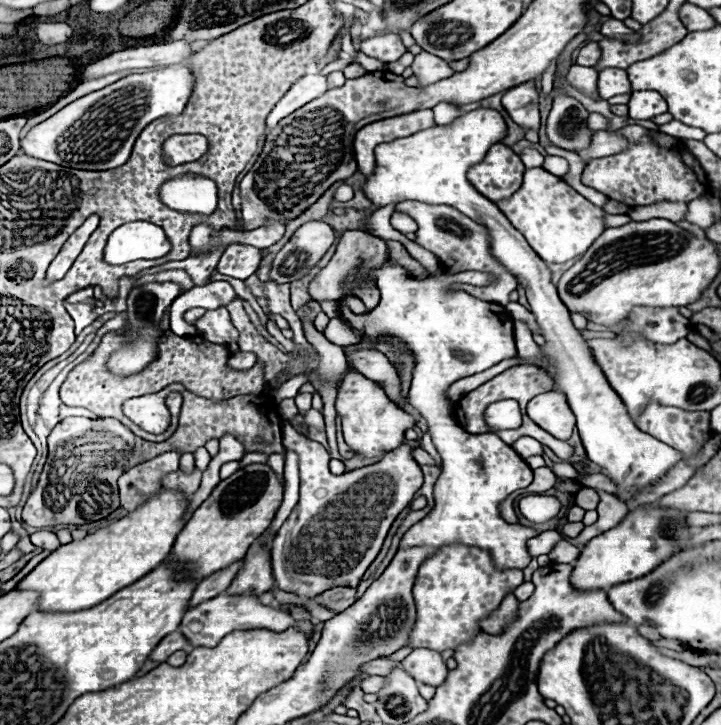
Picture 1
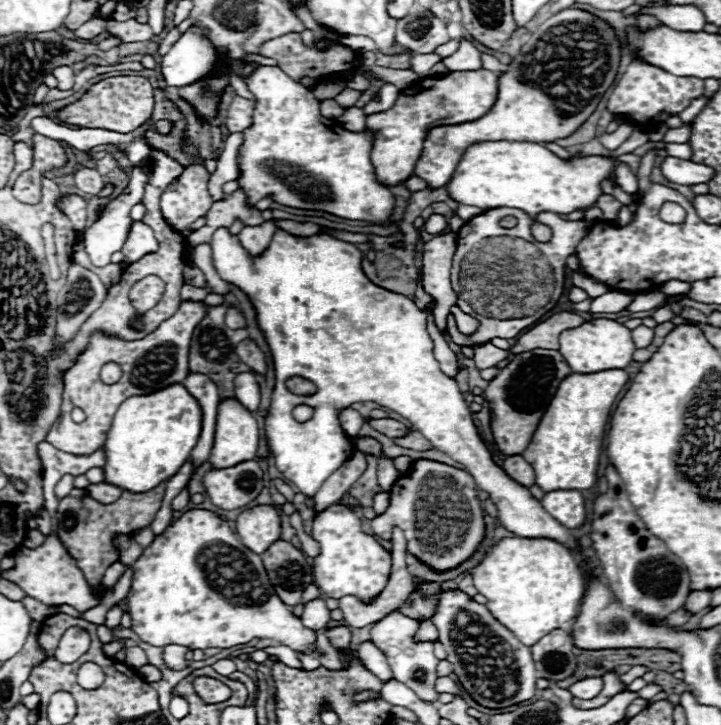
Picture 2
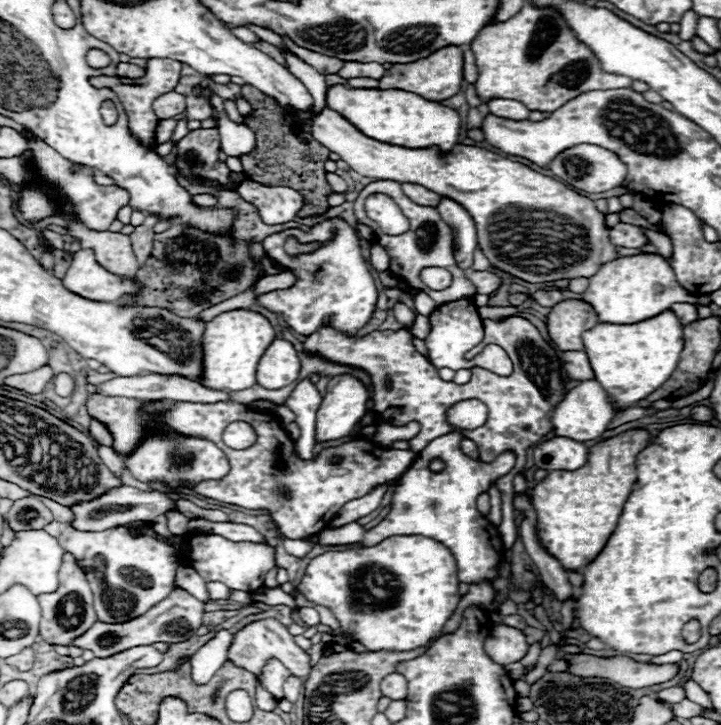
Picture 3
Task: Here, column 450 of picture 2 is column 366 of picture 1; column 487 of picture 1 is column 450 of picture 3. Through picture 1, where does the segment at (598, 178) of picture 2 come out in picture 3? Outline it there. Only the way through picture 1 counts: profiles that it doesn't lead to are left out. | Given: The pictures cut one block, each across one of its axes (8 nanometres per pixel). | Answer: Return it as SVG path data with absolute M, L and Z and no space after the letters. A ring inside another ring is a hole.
M332 86L328 88L326 104L340 112L344 118L348 118L362 134L386 142L386 144L398 144L404 148L432 148L436 146L440 152L450 152L458 144L458 134L460 134L460 116L456 110L446 108L442 104L430 104L428 100L422 100L420 96L414 96L410 92L402 90L376 90L376 88L348 88L348 86ZM442 196L440 204L436 206L442 220L446 220L446 224L450 224L452 232L454 232L454 256L456 256L456 264L466 270L472 266L472 254L476 248L476 226L472 222L472 216L466 212L466 208L462 208L458 202L454 202L452 198Z

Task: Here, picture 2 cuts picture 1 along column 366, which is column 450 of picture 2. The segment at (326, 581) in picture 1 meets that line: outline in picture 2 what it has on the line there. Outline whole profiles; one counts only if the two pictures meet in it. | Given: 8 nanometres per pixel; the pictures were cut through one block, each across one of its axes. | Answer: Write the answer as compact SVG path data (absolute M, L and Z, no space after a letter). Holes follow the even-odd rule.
M414 460L412 470L392 484L386 512L370 520L370 524L374 534L386 540L390 540L392 526L402 528L408 540L408 552L440 572L470 558L484 536L484 512L480 508L474 478L466 470L434 460Z

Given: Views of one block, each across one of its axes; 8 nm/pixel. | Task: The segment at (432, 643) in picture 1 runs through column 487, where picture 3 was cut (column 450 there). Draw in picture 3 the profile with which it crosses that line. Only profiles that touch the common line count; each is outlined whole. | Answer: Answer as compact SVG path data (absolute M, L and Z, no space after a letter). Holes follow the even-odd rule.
M390 536L376 546L324 552L316 556L310 560L298 590L306 600L326 606L336 616L342 630L364 644L366 650L406 652L428 646L430 640L442 636L446 620L454 614L460 602L458 584L456 560L446 546L426 536Z

